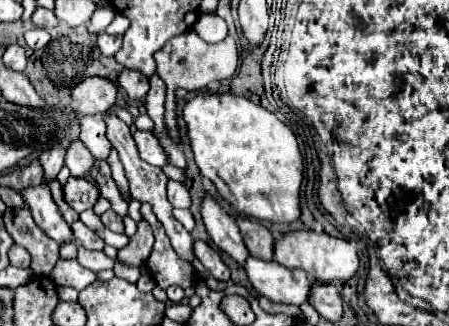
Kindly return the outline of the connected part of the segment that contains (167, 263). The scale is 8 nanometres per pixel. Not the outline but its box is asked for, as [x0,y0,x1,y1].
[141,203,195,289]

